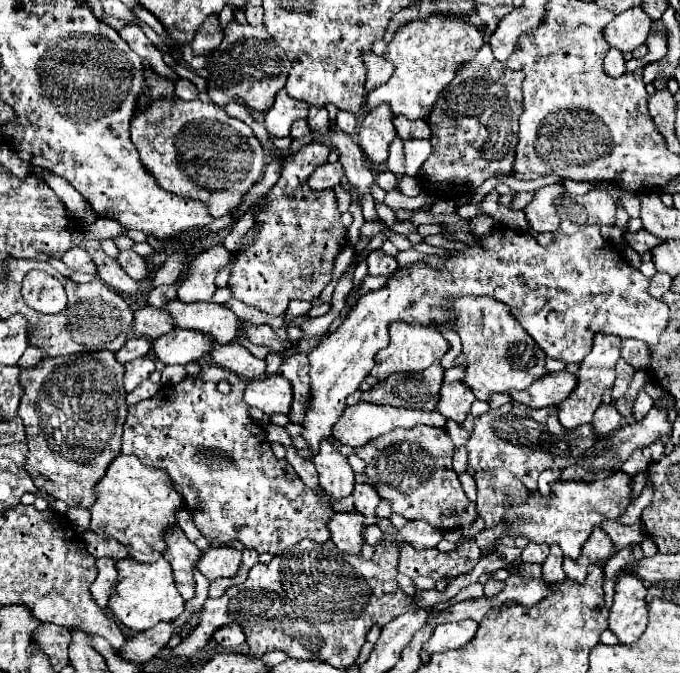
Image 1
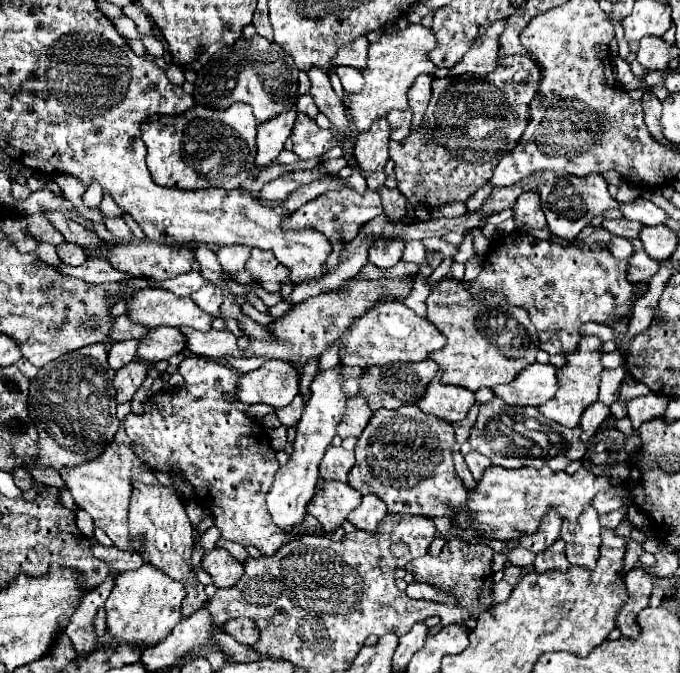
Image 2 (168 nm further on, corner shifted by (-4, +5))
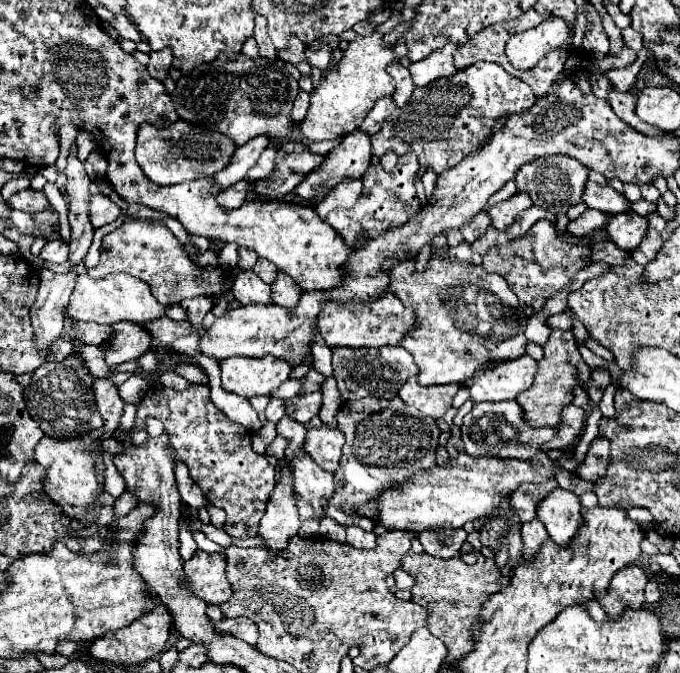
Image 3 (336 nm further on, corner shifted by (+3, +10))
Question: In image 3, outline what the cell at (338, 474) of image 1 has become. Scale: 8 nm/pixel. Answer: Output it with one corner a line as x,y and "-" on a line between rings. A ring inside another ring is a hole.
325,425
321,429
307,429
305,451
325,471
337,471
343,445
345,435
341,435
337,429
329,429

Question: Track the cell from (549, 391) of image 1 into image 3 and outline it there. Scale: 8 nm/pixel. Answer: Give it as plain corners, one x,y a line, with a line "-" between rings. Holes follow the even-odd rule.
529,355
517,357
507,363
495,365
489,371
477,371
463,387
471,391
473,401
505,401
515,399
521,391
529,389
537,375
537,361

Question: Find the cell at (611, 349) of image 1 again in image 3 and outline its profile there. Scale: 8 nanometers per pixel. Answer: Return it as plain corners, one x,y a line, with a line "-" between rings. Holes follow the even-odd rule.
553,329
549,341
543,345
543,351
545,351
545,357
539,361
539,371
535,375
533,387
523,391
517,397
517,403
523,407
525,419
529,425
533,425
533,427
545,427
545,425
557,427
561,423
563,407
573,403
575,389
581,387
583,391
587,391
587,385
591,381
591,369
581,359
573,331

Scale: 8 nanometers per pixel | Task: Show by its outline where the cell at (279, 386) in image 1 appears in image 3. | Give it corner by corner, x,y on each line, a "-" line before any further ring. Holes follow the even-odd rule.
229,357
221,361
221,385
245,399
271,395
291,375
291,365
277,357

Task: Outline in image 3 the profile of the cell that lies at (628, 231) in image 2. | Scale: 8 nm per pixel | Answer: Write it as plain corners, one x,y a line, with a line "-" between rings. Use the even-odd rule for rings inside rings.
587,209
579,219
569,223
567,231
571,231
573,235
591,235
595,229
605,227
609,219
611,219
609,213
597,213
597,209

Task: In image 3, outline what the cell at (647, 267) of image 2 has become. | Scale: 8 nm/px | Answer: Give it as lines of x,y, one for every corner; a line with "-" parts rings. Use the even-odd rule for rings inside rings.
605,241
603,245
599,245
599,243
593,245
593,261
607,261
609,265
625,265
629,255
631,253
619,249
611,241

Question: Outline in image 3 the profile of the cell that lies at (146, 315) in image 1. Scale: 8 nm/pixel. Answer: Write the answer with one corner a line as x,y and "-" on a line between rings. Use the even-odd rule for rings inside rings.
75,323
75,333
81,335
83,343
95,343
95,345
105,345
109,337
113,337
113,327
111,325
101,325
101,323

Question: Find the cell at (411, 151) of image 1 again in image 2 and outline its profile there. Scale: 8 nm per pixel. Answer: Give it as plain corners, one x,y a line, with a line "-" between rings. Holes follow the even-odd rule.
420,76
416,78
416,82
410,86
408,90
408,104
412,108
412,130
418,130
420,122
422,122
422,116
426,112
426,106
428,106
428,100
430,100
430,84
432,84
432,76

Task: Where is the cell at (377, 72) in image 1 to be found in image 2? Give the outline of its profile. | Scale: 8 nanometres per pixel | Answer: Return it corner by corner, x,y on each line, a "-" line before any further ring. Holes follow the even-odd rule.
364,36
356,38
348,46
340,46
336,56
332,58
332,68
338,66
352,66
352,68
364,68
364,62
368,60
368,40

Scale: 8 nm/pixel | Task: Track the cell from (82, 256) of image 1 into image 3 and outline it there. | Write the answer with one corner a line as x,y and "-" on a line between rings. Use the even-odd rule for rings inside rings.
51,239
39,255
49,263
65,263
69,257
69,245
63,239

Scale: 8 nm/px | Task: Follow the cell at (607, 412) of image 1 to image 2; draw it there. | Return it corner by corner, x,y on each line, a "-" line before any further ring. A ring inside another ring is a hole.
594,402
592,406
588,406
588,410
584,410
582,414
582,420
580,420
580,428
582,428
582,440
590,438
596,428
610,416
610,408
604,406
602,402

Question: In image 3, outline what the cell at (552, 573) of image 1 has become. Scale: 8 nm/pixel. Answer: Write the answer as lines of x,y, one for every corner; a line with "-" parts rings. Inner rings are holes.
533,519
529,523
523,523
521,537
523,537
523,555
525,555
525,559
535,557
539,553
541,545
549,539
549,535
545,533
545,525
541,525
541,521
537,521
537,519

